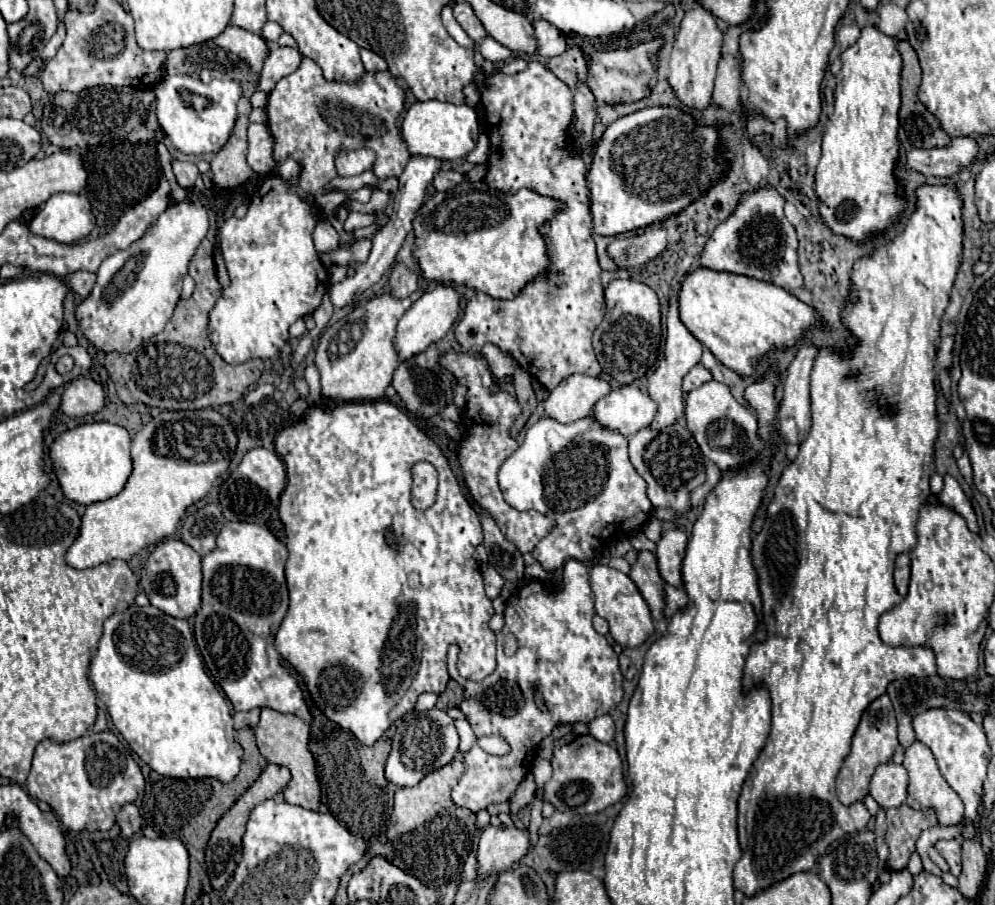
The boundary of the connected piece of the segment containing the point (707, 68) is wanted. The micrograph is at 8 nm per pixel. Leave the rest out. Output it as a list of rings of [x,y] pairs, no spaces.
[[[691,1],[681,27],[675,35],[673,51],[671,51],[671,69],[669,69],[669,83],[673,91],[679,95],[683,105],[691,105],[695,109],[705,109],[713,95],[713,81],[717,73],[717,63],[721,57],[721,43],[723,31],[717,27],[717,19],[709,13],[699,1]]]

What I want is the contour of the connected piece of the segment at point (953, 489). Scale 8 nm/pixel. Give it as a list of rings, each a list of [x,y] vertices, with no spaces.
[[[945,477],[945,487],[943,487],[943,493],[939,495],[939,501],[945,505],[945,507],[949,507],[949,509],[953,509],[955,513],[959,513],[965,521],[967,521],[967,525],[969,525],[969,529],[973,531],[973,533],[979,533],[979,525],[977,525],[977,515],[975,515],[975,511],[973,511],[973,507],[971,507],[971,501],[965,497],[965,493],[963,493],[963,489],[959,487],[959,483],[953,479],[953,477]]]

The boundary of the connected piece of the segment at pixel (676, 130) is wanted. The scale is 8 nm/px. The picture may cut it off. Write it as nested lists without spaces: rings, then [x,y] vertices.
[[[653,105],[617,119],[599,139],[591,169],[587,173],[587,183],[591,189],[591,215],[595,223],[593,231],[597,235],[621,235],[679,215],[691,203],[701,199],[713,185],[725,179],[729,163],[725,159],[717,159],[719,153],[719,129],[715,125],[695,123],[693,115],[677,107]]]

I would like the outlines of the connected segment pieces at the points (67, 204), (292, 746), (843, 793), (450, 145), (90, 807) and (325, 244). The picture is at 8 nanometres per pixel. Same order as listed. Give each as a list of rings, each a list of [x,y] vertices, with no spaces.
[[[55,193],[53,197],[49,197],[49,201],[43,203],[43,209],[33,217],[29,225],[31,233],[65,245],[81,241],[93,231],[93,227],[95,227],[95,215],[91,213],[91,203],[87,195],[73,195],[73,193]]]
[[[263,707],[261,709],[261,721],[255,727],[255,737],[261,755],[275,765],[285,765],[291,771],[291,781],[283,789],[283,797],[287,803],[301,805],[305,809],[317,811],[321,805],[321,785],[317,779],[317,769],[315,769],[315,759],[309,751],[309,725],[301,721],[295,715],[285,715],[275,709]]]
[[[881,695],[863,711],[863,717],[851,739],[851,753],[845,759],[845,765],[837,775],[837,797],[843,805],[853,805],[869,793],[869,781],[871,781],[877,765],[891,761],[897,745],[899,745],[899,741],[897,741],[897,723],[895,723],[893,705],[887,695]]]
[[[417,101],[405,113],[401,135],[411,155],[431,155],[443,161],[461,159],[477,145],[477,137],[479,137],[477,109],[469,107],[467,103],[453,105],[441,101],[423,101],[423,103]]]
[[[113,731],[89,733],[67,743],[41,741],[27,777],[29,795],[49,803],[59,821],[73,831],[109,831],[121,807],[133,803],[143,789],[145,779],[137,761]]]
[[[325,216],[320,217],[321,220],[315,227],[313,233],[313,241],[315,241],[315,249],[319,253],[331,253],[335,249],[339,249],[339,233],[333,229],[333,225],[328,222]]]

